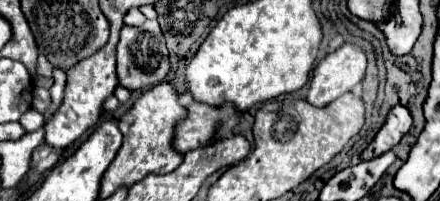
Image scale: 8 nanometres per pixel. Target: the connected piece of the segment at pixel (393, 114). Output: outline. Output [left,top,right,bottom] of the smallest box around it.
[360,105,412,159]

